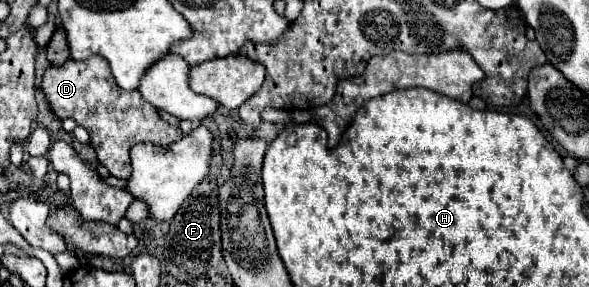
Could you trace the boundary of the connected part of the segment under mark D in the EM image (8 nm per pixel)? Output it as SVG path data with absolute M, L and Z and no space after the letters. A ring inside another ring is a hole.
M90 57L82 63L68 59L62 67L48 67L44 77L42 77L42 93L46 95L46 101L50 103L50 109L58 119L68 119L72 117L78 125L82 125L90 133L90 145L94 147L98 161L110 171L110 175L118 179L128 179L130 177L130 147L134 143L156 143L156 145L170 145L182 137L180 127L170 127L166 121L158 117L158 111L138 95L138 91L122 91L116 83L114 77L110 75L110 67L102 57Z

